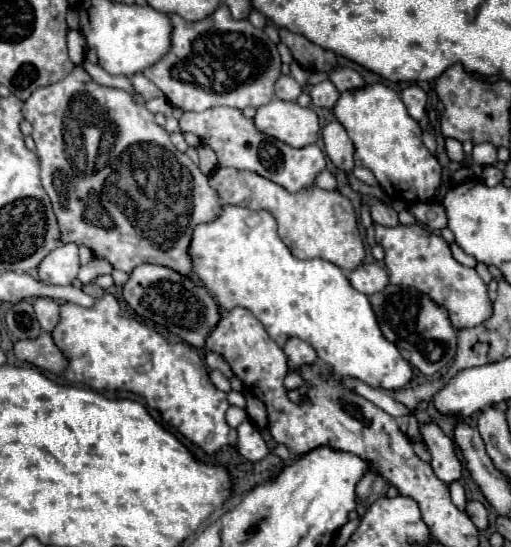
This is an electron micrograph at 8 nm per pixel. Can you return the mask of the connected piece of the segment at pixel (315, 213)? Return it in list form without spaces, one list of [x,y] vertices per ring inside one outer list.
[[[221,166],[215,170],[209,182],[219,192],[221,202],[225,204],[243,206],[249,210],[261,210],[261,208],[269,210],[279,224],[281,240],[285,242],[285,246],[291,250],[293,256],[301,260],[321,258],[347,272],[361,266],[365,258],[365,248],[357,228],[355,210],[351,202],[339,192],[327,192],[317,186],[311,186],[291,194],[283,186],[259,174],[241,172],[237,168],[221,168]]]

